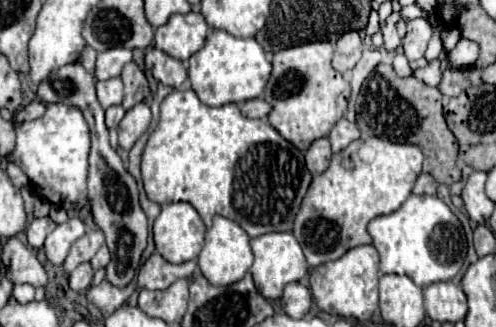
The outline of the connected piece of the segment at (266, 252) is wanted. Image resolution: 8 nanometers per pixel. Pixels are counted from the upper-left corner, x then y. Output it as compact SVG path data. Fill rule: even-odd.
M271 232L271 234L251 238L251 250L255 254L251 274L253 274L253 280L255 280L259 294L267 300L281 298L283 288L287 284L301 282L309 272L309 264L303 256L303 250L291 232Z

